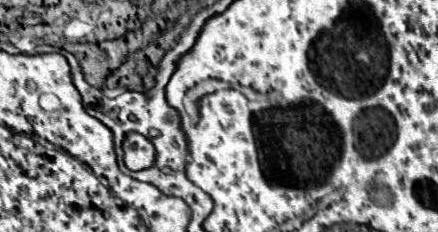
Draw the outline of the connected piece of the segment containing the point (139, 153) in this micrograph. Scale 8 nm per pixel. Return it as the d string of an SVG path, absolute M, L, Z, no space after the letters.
M128 133L122 143L122 149L124 149L124 165L128 169L140 171L154 165L156 151L154 151L154 145L146 137L138 133Z

